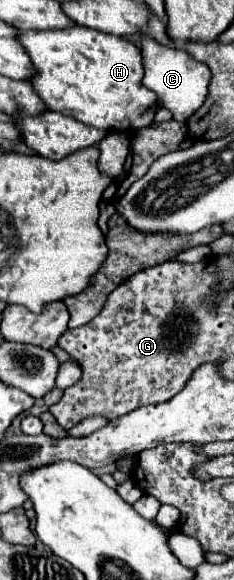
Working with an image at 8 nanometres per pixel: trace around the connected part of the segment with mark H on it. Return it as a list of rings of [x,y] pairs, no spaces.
[[[71,25],[67,29],[47,29],[47,31],[17,31],[17,41],[31,57],[31,65],[35,69],[29,83],[39,91],[47,109],[73,117],[81,123],[103,131],[135,131],[153,123],[155,111],[161,107],[155,93],[145,89],[143,79],[143,65],[141,65],[141,49],[131,41],[115,35],[107,35],[83,25]]]

